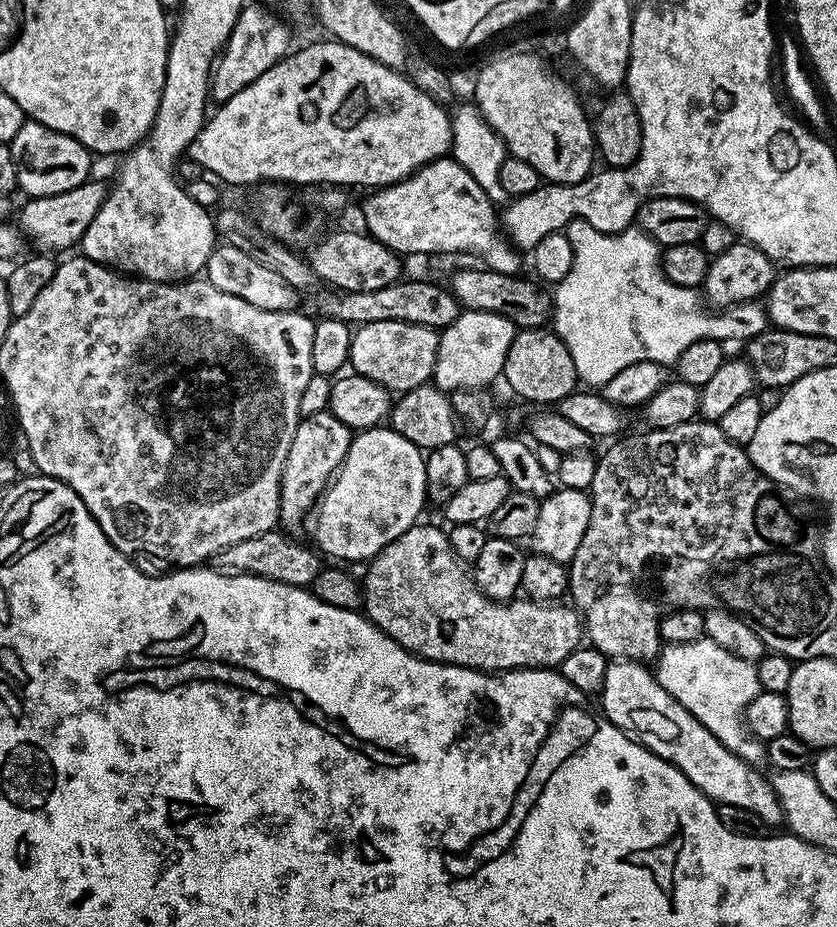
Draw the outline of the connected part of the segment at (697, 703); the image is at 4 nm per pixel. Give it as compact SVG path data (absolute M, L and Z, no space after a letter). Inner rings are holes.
M701 638L685 644L668 644L659 653L655 664L657 682L682 707L690 710L690 714L694 714L694 718L702 722L702 726L722 742L722 746L729 748L749 766L759 765L759 760L761 763L765 759L765 745L749 733L744 719L748 705L762 691L753 661L738 658L712 640Z

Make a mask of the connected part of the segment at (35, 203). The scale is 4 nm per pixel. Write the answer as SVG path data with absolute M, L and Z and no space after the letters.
M89 178L82 186L74 190L66 190L66 194L54 194L53 196L34 196L25 199L24 205L19 205L18 227L29 241L37 244L37 249L48 254L64 252L67 248L75 249L80 240L86 234L90 222L94 222L94 214L102 206L102 202L108 197L109 189L97 178Z

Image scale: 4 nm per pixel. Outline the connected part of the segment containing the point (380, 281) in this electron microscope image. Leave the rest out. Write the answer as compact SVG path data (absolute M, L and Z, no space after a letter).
M359 231L332 232L326 238L324 236L317 239L311 247L312 269L325 285L341 292L369 292L370 290L382 290L382 286L390 286L395 280L401 279L401 257L391 252L382 242L369 236L367 231Z

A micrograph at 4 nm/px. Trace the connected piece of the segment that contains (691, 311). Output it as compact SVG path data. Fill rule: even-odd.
M574 220L568 225L566 235L574 250L574 262L570 266L570 274L566 274L566 278L555 285L551 297L550 328L569 350L579 379L584 384L588 383L585 385L604 385L634 362L649 360L665 366L675 365L682 350L699 340L747 342L769 331L770 321L763 303L732 304L728 308L713 311L706 306L697 289L683 288L667 280L664 277L660 245L640 231L639 227L630 226L625 232L599 232L585 220Z

